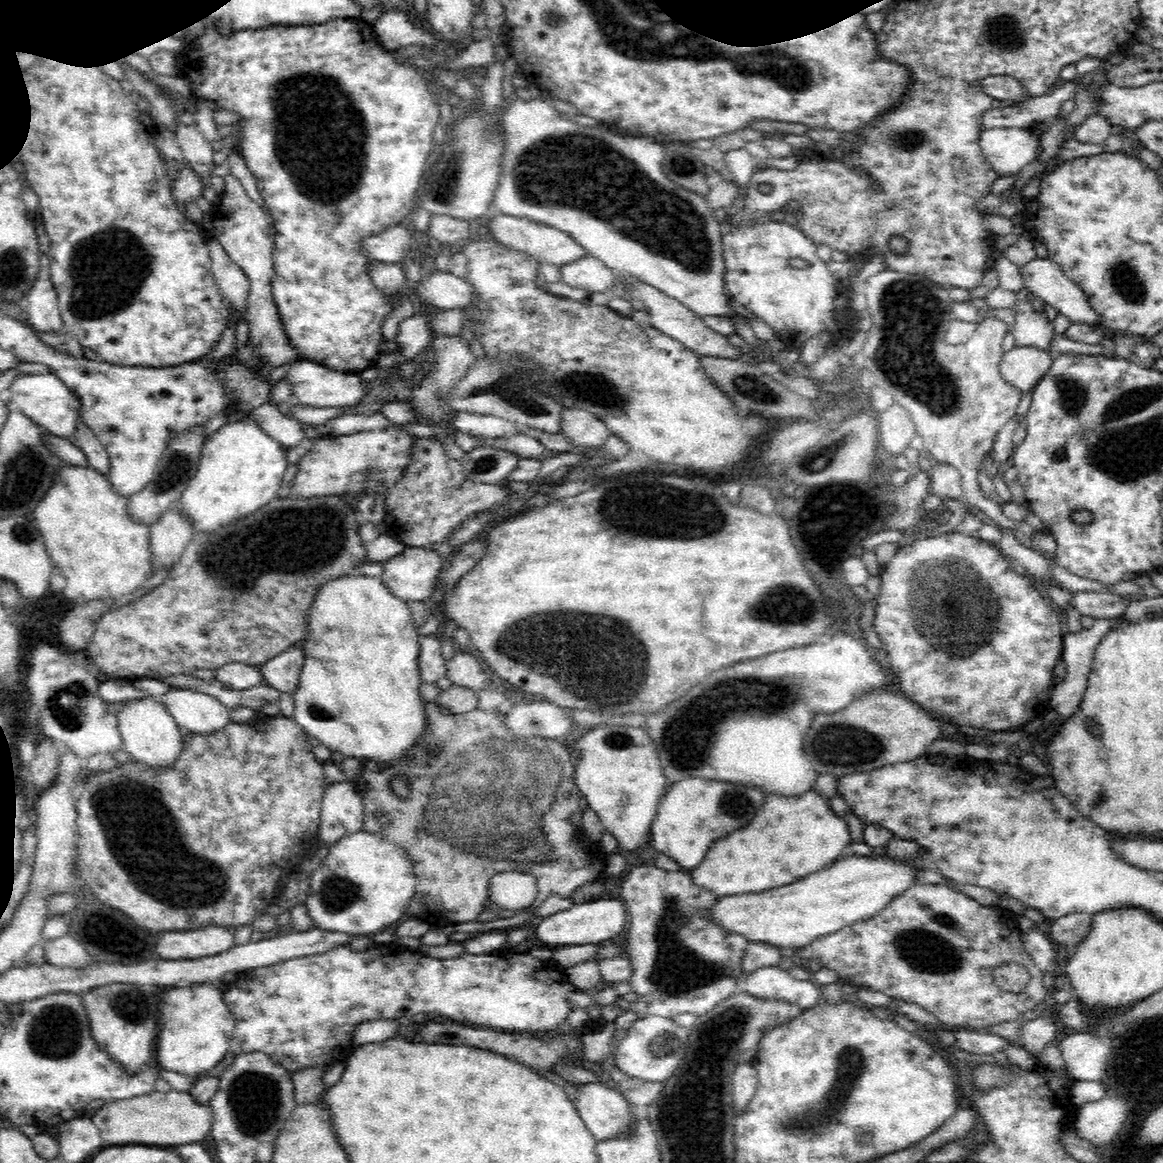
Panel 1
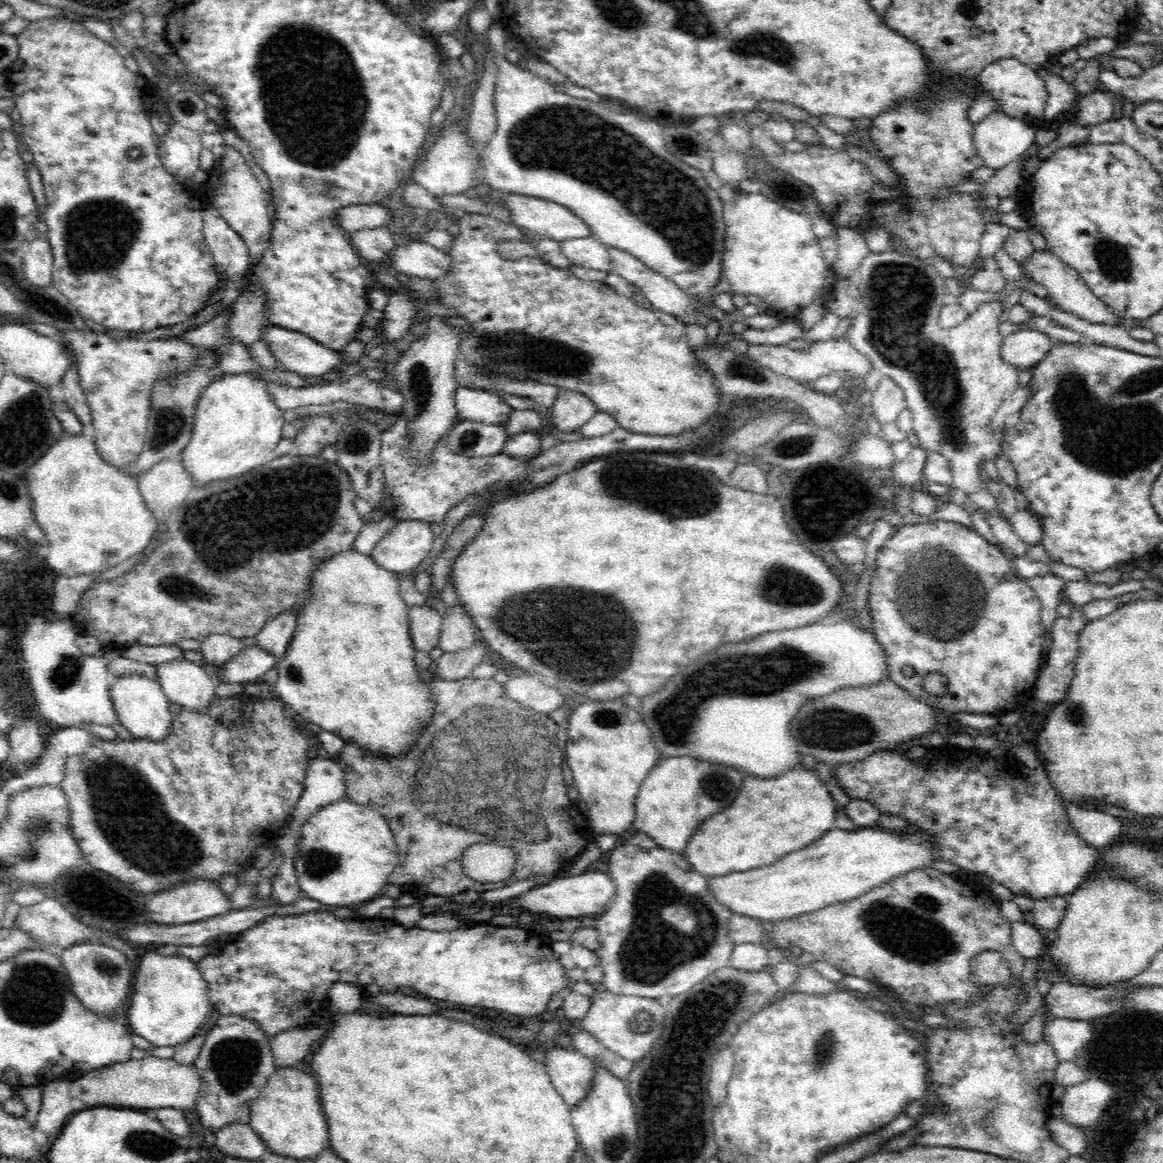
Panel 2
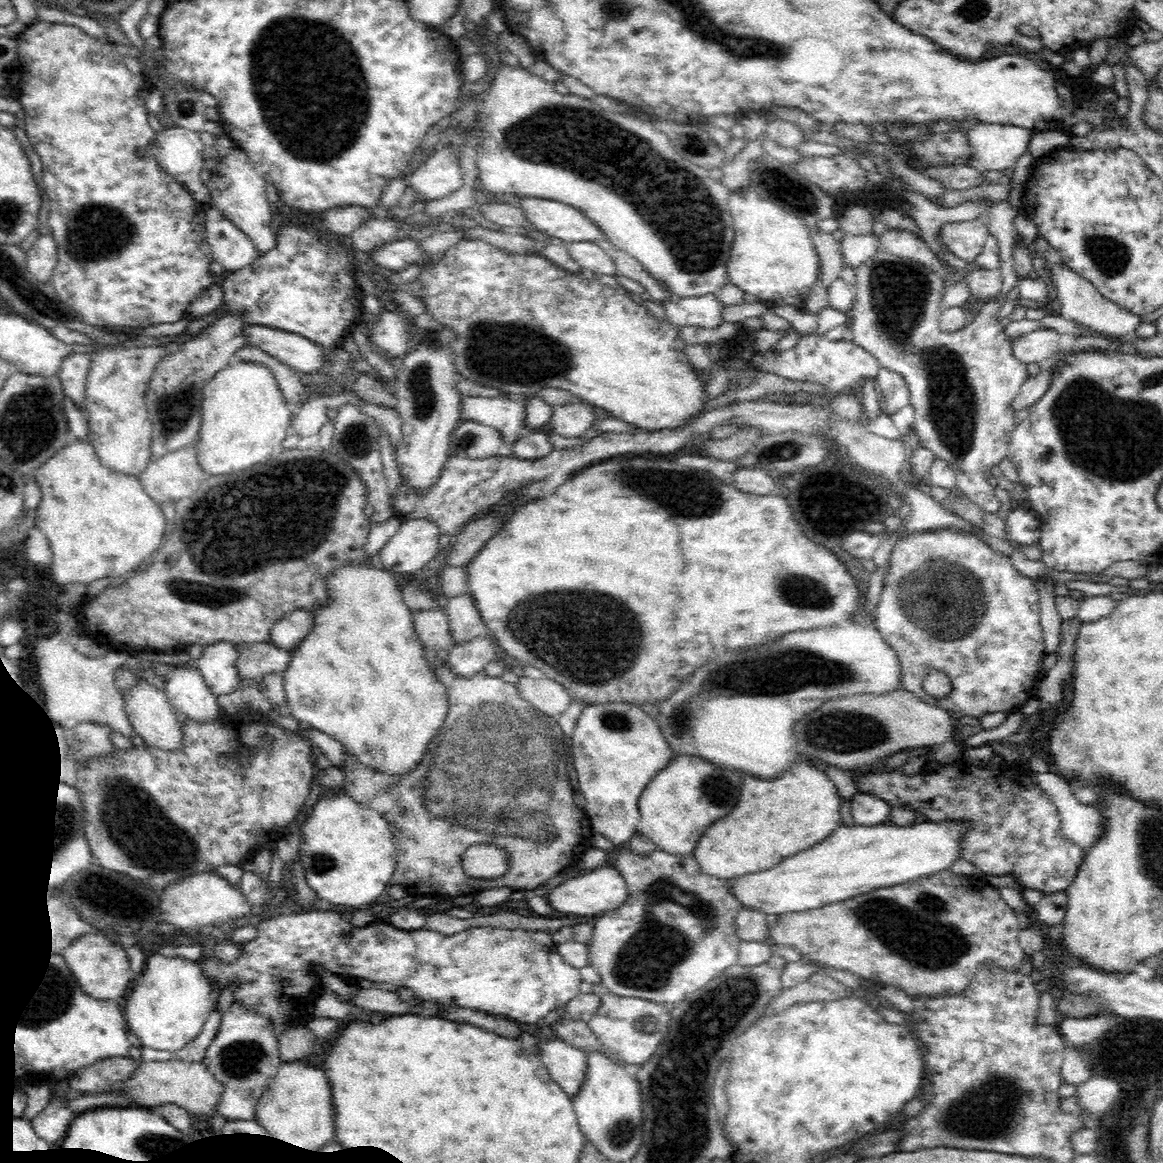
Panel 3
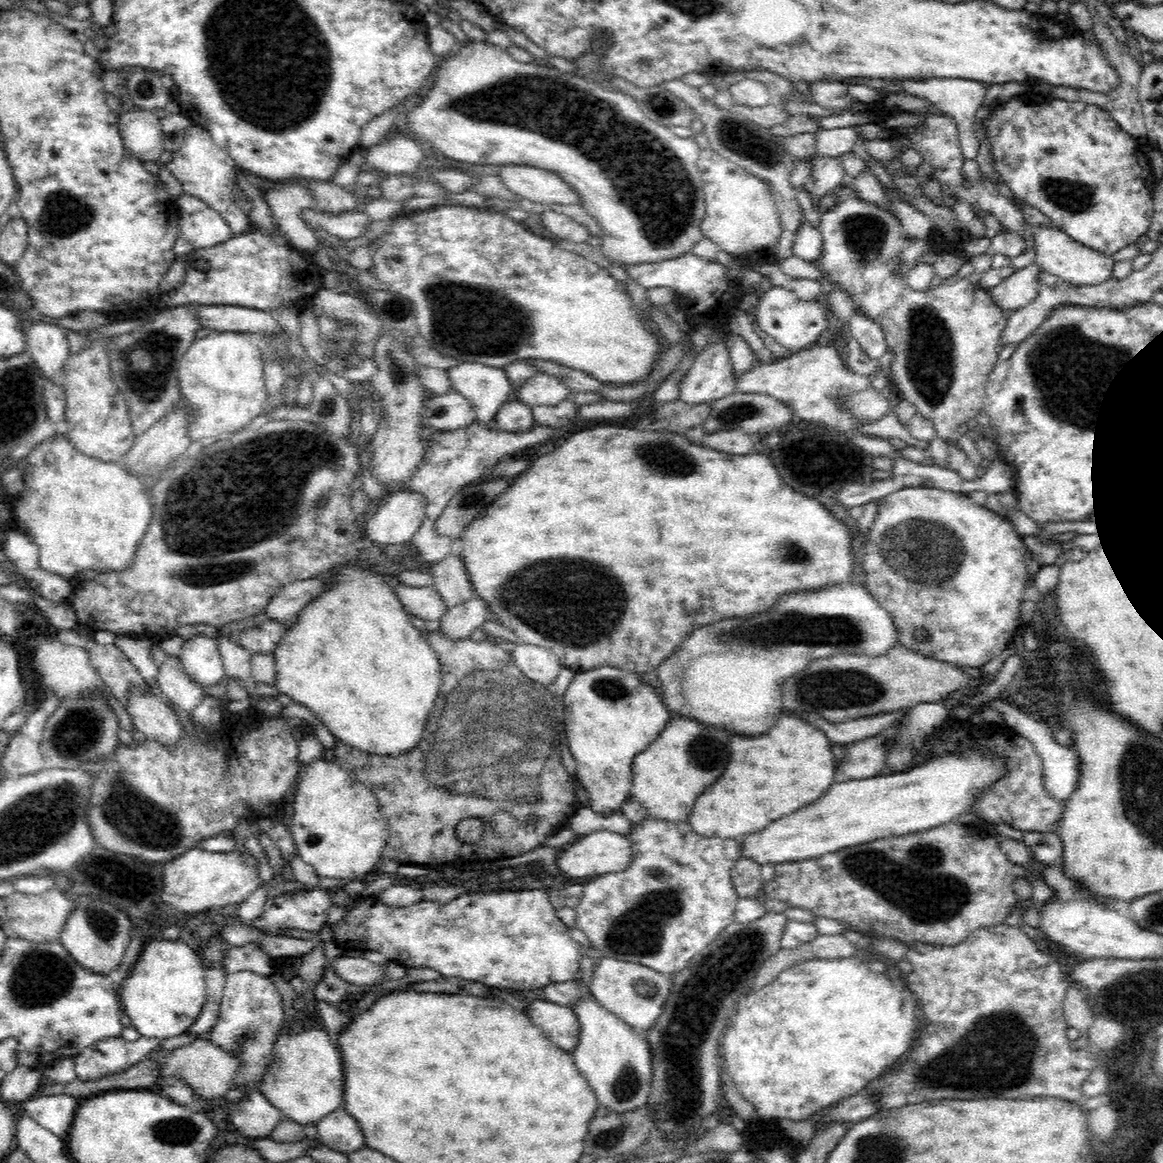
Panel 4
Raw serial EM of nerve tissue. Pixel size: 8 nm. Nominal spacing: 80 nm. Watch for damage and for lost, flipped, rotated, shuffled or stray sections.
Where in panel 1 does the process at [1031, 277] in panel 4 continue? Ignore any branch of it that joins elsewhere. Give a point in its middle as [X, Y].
[1022, 368]

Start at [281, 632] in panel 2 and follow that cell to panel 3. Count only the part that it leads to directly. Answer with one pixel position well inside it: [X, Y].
[294, 629]

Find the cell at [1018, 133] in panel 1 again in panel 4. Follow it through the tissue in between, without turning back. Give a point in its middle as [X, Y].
[962, 98]

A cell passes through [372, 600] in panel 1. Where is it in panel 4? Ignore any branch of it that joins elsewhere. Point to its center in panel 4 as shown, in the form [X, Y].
[354, 658]

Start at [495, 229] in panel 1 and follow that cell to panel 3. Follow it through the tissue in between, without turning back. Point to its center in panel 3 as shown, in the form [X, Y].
[557, 219]

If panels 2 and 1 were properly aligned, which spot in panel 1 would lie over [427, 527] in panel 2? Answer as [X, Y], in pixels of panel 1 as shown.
[441, 556]

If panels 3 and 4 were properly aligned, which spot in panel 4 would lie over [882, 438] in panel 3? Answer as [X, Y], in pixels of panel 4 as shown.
[855, 392]

